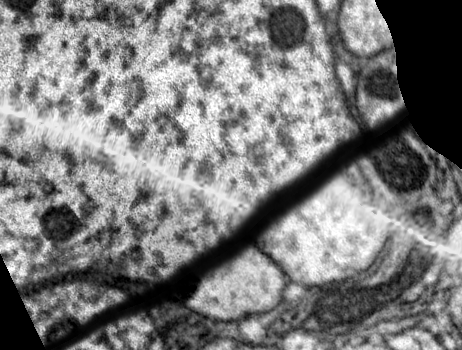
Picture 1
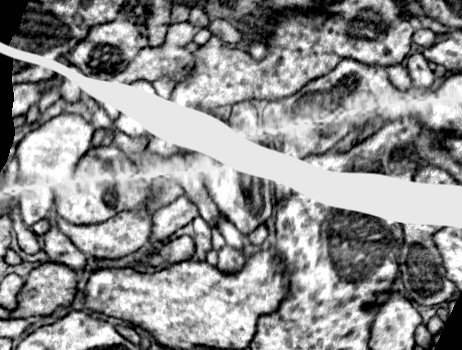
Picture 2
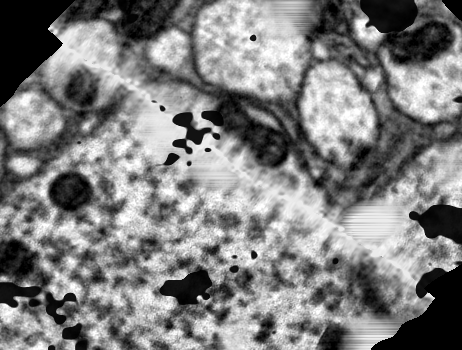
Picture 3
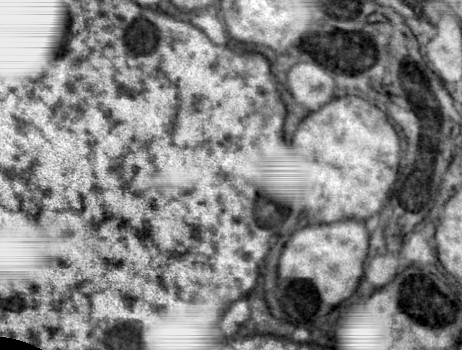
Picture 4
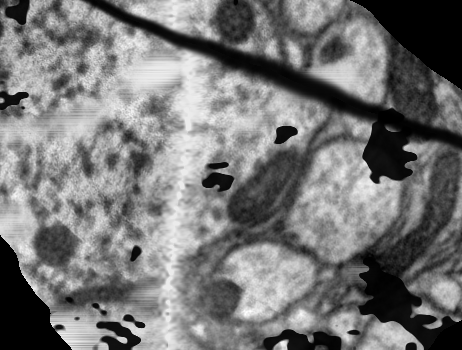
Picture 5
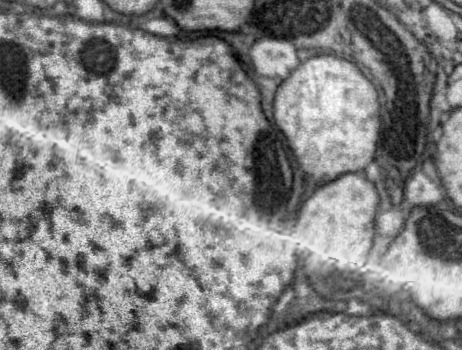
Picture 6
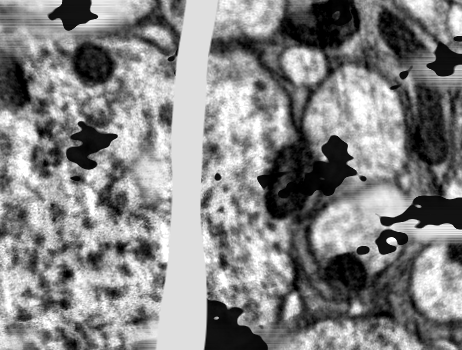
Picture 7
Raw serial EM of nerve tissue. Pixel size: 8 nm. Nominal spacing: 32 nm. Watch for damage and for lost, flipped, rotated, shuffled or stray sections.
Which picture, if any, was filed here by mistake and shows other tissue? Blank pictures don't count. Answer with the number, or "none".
2

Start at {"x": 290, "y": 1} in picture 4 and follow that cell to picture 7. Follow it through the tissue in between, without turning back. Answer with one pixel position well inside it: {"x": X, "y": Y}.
{"x": 228, "y": 1}

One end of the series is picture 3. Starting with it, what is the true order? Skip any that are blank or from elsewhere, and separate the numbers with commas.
3, 1, 6, 5, 7, 4

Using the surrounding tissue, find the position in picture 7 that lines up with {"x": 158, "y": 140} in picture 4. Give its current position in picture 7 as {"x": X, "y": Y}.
{"x": 138, "y": 161}

